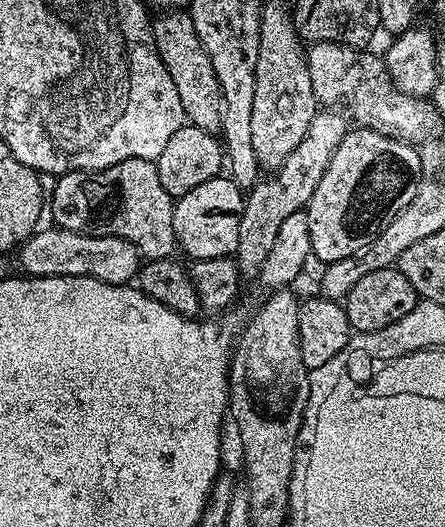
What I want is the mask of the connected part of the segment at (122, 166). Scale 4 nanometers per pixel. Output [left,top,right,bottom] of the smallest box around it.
[47,159,178,261]

